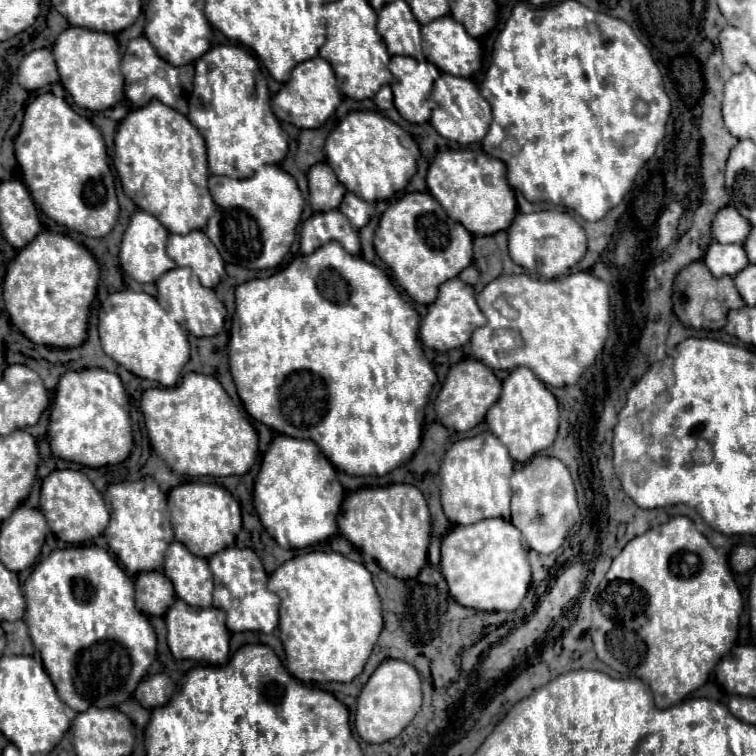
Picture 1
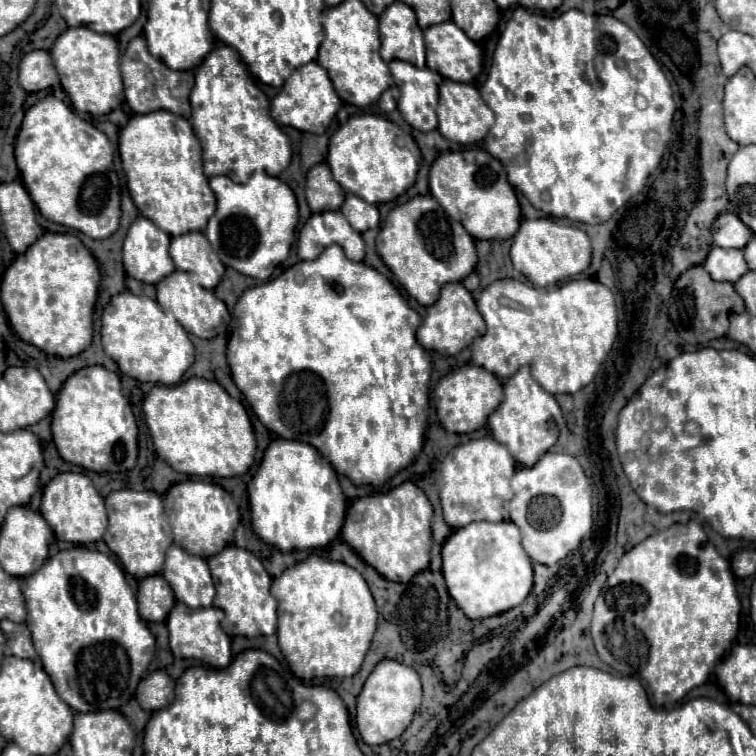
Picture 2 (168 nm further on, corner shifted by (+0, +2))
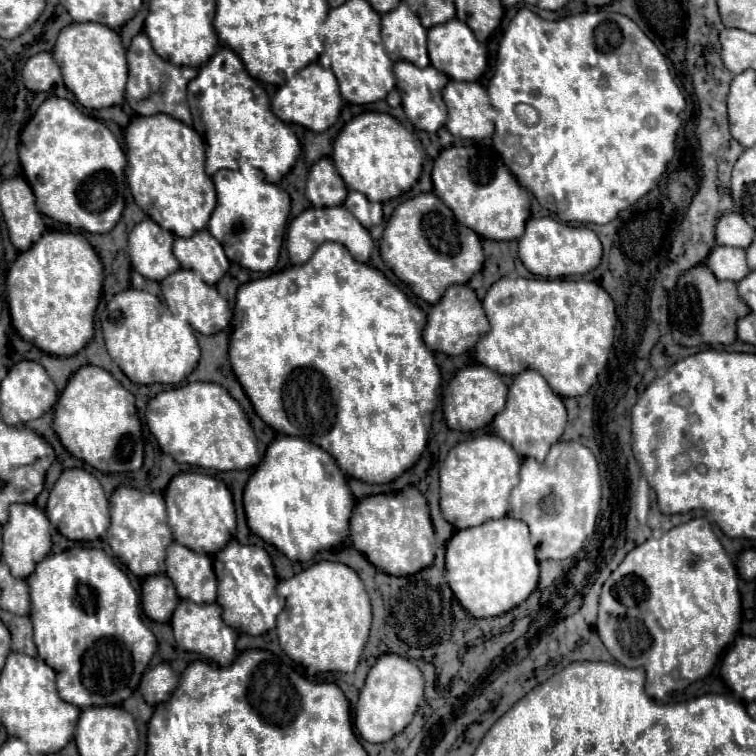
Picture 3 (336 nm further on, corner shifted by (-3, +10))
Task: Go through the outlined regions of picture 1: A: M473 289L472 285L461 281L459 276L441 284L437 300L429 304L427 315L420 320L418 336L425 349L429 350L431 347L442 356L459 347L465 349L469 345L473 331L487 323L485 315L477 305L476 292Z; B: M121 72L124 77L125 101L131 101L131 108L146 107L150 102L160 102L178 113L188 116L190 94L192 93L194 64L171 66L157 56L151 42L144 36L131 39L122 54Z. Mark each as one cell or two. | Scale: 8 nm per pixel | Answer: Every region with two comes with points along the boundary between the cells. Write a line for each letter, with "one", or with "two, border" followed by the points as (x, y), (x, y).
A: one
B: one

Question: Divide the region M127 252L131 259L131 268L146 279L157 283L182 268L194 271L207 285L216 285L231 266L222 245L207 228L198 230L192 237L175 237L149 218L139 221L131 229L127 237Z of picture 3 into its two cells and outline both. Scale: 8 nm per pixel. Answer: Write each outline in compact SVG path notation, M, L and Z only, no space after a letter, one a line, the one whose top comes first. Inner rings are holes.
M152 219L139 221L127 237L131 268L157 283L178 271L179 261L173 255L174 238Z
M207 228L198 230L198 233L195 233L192 237L175 237L173 255L178 259L180 268L194 271L207 285L216 285L231 266L222 245L207 231Z

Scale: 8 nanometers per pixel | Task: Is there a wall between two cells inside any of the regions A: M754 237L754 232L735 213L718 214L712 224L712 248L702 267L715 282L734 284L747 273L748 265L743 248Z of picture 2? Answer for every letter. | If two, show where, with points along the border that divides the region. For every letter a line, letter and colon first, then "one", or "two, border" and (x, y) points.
A: two, border (712, 246), (735, 247), (742, 250)

